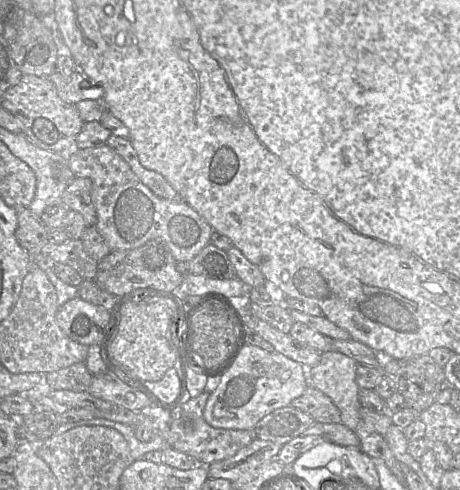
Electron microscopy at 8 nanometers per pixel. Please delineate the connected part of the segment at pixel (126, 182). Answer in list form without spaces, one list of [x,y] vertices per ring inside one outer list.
[[[108,145],[75,150],[67,159],[76,178],[92,181],[95,227],[111,251],[134,249],[149,241],[164,243],[177,262],[189,262],[208,243],[213,228],[186,202],[155,195]]]

